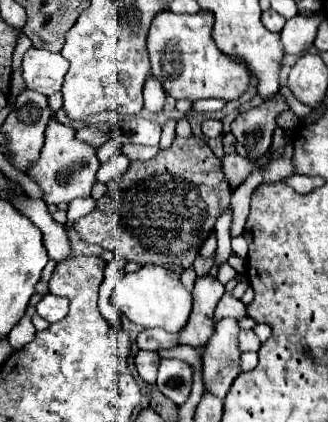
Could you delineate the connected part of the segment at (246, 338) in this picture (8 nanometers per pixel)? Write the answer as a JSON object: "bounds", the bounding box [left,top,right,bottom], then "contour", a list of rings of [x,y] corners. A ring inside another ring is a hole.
{"bounds":[238,331,260,351],"contour":[[[240,331],[238,333],[238,349],[240,351],[258,351],[260,341],[252,331]]]}

